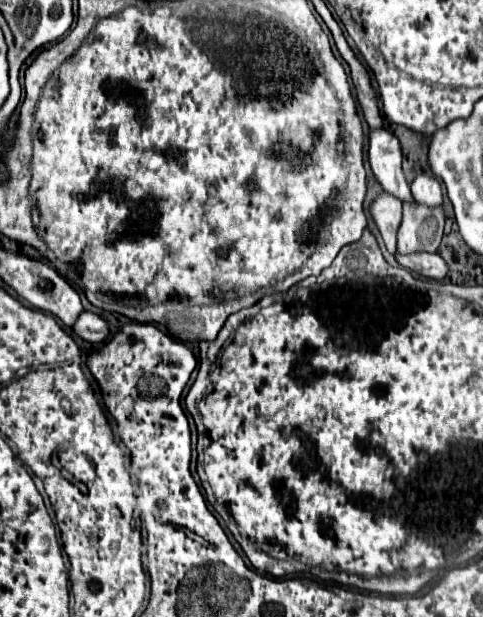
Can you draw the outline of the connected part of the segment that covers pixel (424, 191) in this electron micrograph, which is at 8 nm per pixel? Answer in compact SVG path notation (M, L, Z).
M417 174L415 180L411 182L411 194L415 202L425 204L425 206L441 206L443 196L441 196L441 186L431 174Z

